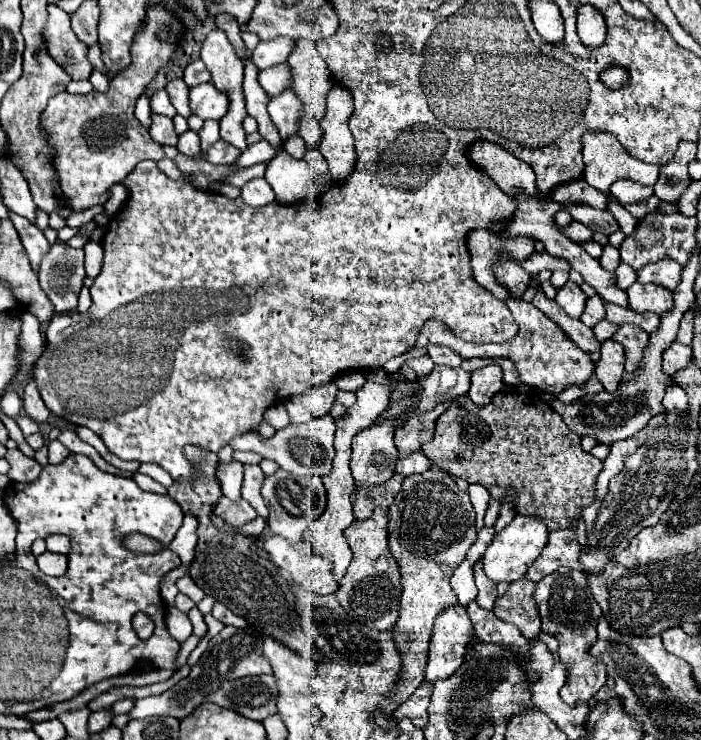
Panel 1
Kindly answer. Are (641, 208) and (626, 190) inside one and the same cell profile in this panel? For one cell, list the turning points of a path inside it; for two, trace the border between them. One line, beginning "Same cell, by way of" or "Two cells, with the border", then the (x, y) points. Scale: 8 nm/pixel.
Two cells, with the border (625, 206), (628, 203), (645, 201), (646, 199), (648, 199), (648, 197), (653, 196)

